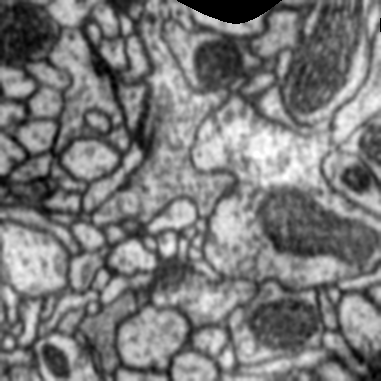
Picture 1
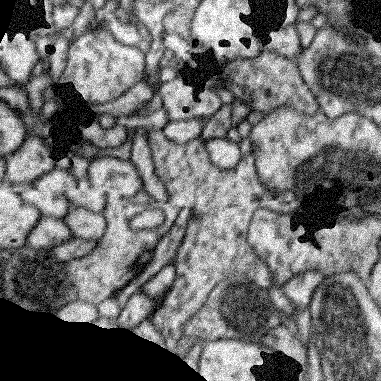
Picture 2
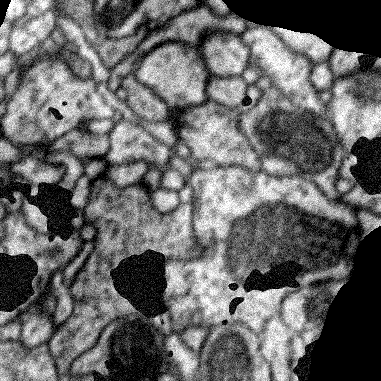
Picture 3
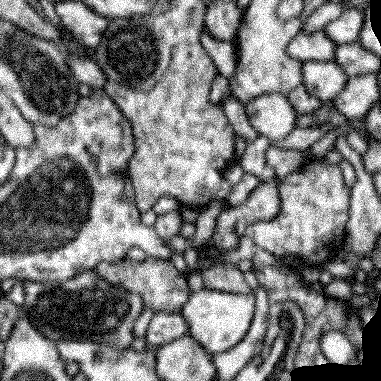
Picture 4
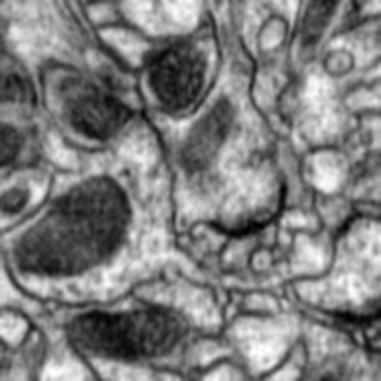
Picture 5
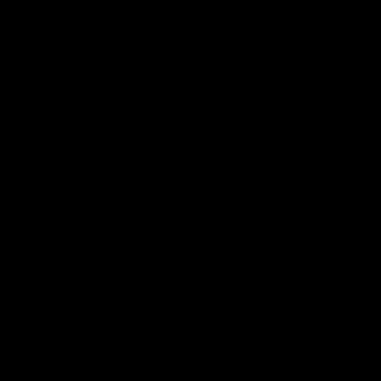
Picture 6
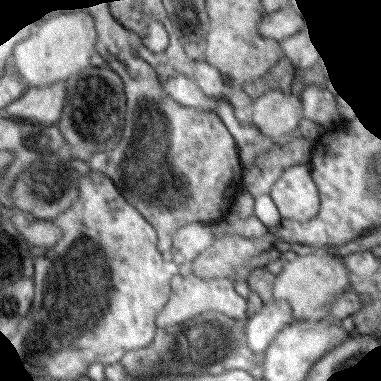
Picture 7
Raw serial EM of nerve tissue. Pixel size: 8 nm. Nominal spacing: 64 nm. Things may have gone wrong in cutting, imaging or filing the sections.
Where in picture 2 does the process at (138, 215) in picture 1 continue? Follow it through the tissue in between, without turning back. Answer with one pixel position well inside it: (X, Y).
(214, 245)

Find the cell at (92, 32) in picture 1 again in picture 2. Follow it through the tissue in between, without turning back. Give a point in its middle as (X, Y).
(165, 252)

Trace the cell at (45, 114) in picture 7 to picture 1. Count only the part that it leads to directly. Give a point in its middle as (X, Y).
(283, 34)

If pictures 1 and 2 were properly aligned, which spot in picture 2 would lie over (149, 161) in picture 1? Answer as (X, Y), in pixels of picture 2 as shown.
(182, 197)

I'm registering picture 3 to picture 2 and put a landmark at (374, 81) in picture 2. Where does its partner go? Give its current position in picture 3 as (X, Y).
(322, 145)

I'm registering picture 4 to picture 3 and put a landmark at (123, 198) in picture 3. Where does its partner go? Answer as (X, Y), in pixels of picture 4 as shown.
(205, 186)

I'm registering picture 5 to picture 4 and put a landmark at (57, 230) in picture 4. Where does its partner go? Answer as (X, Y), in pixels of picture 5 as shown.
(95, 253)

